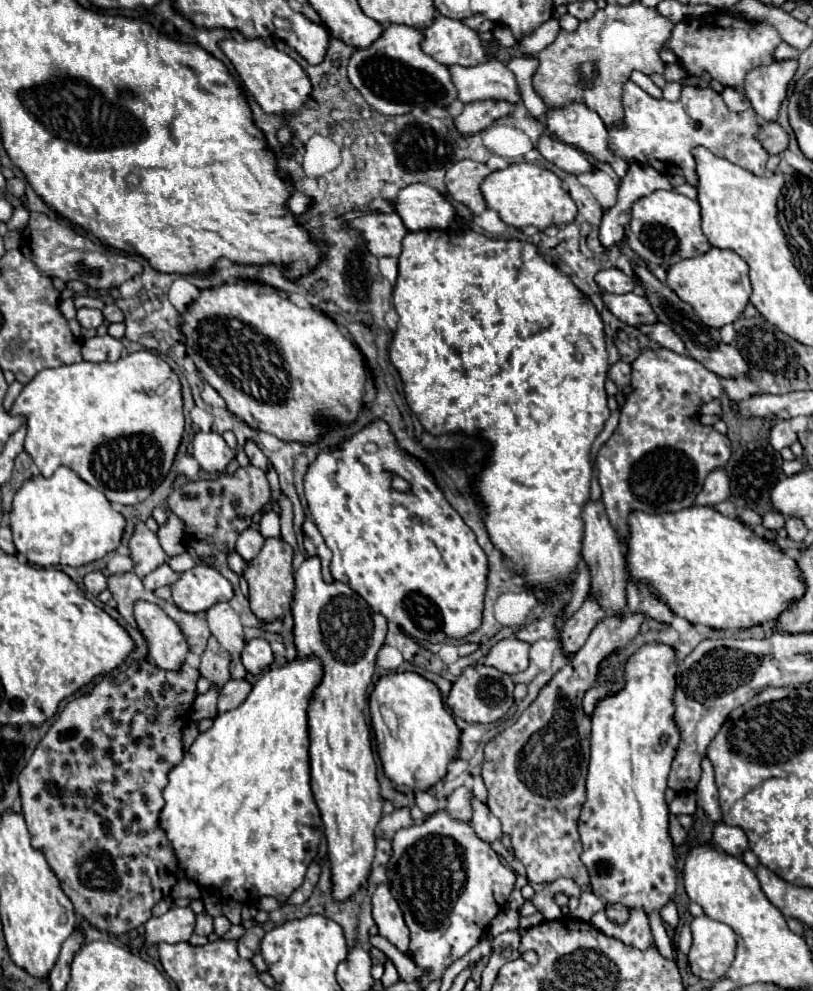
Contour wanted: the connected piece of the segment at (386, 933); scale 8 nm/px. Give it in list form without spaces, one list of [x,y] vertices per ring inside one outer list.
[[[386,883],[378,885],[372,895],[372,917],[378,925],[378,931],[382,937],[386,937],[390,943],[394,943],[402,953],[408,951],[408,927],[404,923],[402,911],[392,897]]]

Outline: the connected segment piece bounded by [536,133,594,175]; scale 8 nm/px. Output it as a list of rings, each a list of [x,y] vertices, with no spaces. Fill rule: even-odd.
[[[542,135],[536,149],[542,153],[544,159],[548,159],[550,163],[554,163],[558,169],[572,173],[572,175],[580,175],[580,173],[588,173],[594,171],[594,165],[590,163],[588,155],[582,153],[580,149],[566,145],[562,141],[558,141],[552,135]]]

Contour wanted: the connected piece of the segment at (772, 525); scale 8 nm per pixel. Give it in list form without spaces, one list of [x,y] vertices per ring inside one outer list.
[[[770,511],[770,513],[766,513],[766,515],[764,515],[762,525],[764,525],[766,529],[778,531],[778,529],[782,529],[782,527],[786,525],[786,519],[784,519],[784,515],[776,515],[776,511]]]

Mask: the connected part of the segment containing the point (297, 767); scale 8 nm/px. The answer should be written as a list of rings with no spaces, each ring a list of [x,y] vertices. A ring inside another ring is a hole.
[[[310,655],[306,659],[296,657],[294,661],[288,661],[282,667],[272,667],[266,673],[260,675],[260,679],[256,681],[252,693],[248,695],[248,699],[236,707],[234,711],[226,711],[220,713],[214,719],[214,725],[206,731],[200,733],[198,739],[192,743],[190,751],[184,755],[182,763],[176,765],[170,775],[168,775],[168,785],[164,789],[164,809],[160,813],[160,827],[166,831],[176,857],[178,857],[178,875],[180,877],[188,877],[198,885],[206,885],[212,887],[216,895],[220,895],[222,899],[234,899],[240,903],[254,903],[260,897],[276,897],[280,903],[286,903],[288,895],[300,887],[300,883],[304,881],[306,869],[312,863],[312,859],[318,853],[318,845],[322,839],[322,819],[320,819],[320,811],[314,803],[312,791],[310,791],[310,759],[308,759],[308,747],[310,747],[310,739],[308,739],[308,705],[312,699],[312,691],[320,685],[324,675],[322,663],[316,655]]]

